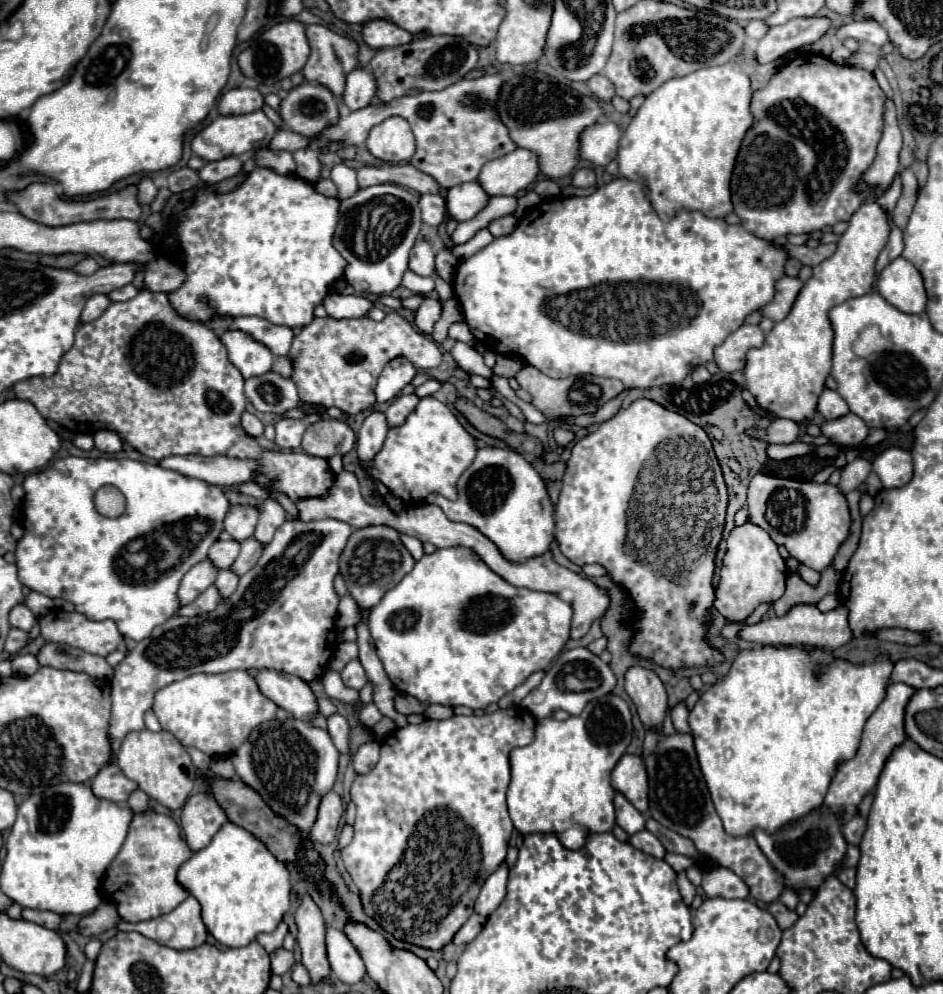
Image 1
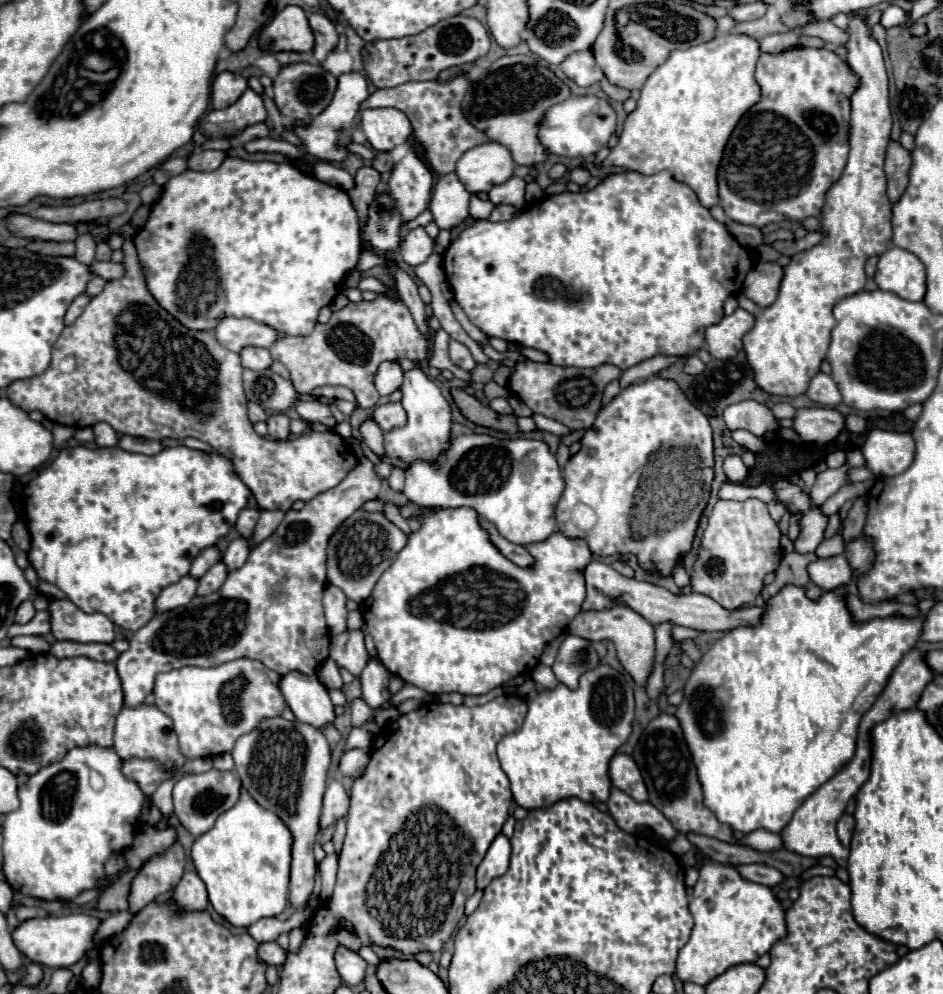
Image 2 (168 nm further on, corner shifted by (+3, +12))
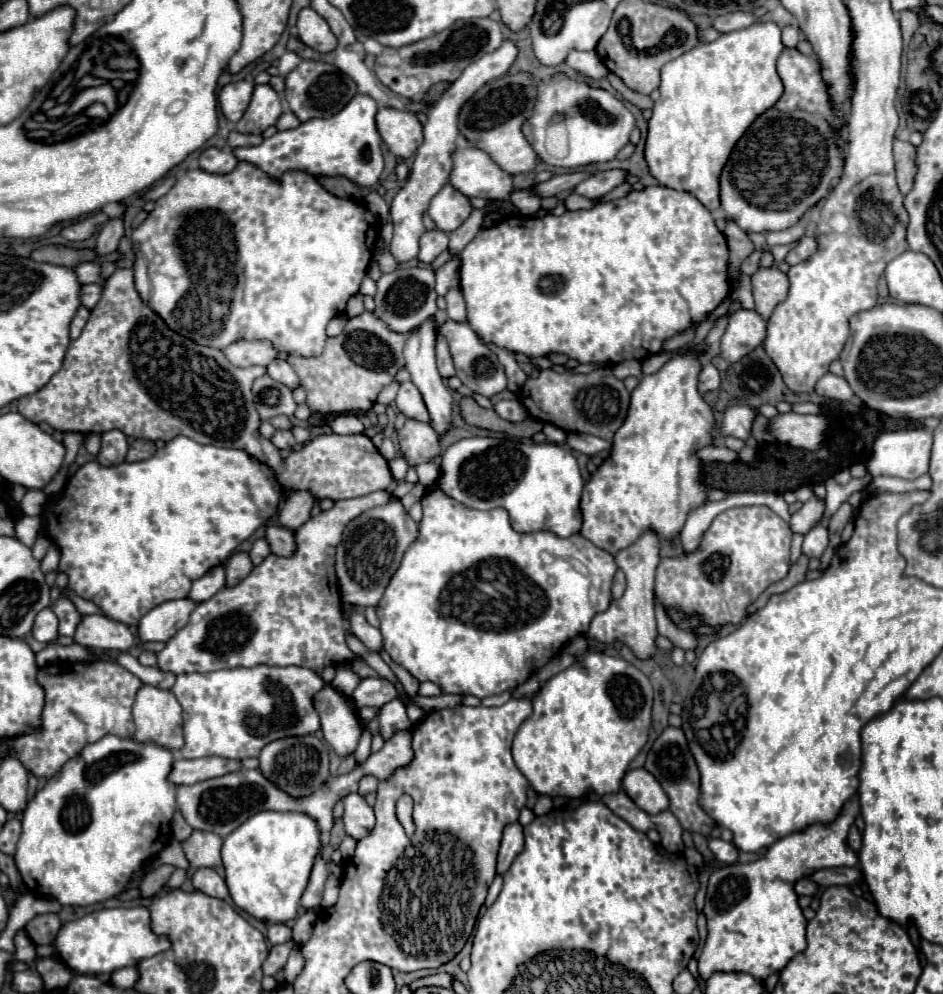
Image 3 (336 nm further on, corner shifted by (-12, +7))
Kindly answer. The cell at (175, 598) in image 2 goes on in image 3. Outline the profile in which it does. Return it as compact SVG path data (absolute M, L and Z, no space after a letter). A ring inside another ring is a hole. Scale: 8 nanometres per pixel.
M190 597L164 601L150 609L138 625L142 641L168 641L176 631L180 631L192 613L196 603Z

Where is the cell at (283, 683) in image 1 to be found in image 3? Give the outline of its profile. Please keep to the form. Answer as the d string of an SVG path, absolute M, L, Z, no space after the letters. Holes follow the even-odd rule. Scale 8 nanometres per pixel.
M324 685L314 697L314 707L318 711L326 743L342 757L352 753L358 745L362 727L348 701L336 689Z

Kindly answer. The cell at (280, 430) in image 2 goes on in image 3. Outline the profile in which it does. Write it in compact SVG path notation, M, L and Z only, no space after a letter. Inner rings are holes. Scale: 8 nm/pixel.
M276 431L272 437L272 443L278 449L294 449L296 447L296 439L294 439L292 431Z

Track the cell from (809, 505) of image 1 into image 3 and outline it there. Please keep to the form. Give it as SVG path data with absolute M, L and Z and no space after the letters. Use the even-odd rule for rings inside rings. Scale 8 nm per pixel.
M816 525L806 537L802 545L802 553L808 557L822 557L824 549L828 547L828 529L822 525Z

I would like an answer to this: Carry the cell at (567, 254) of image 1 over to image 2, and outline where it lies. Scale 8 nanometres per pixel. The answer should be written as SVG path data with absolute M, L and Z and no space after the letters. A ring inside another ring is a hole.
M639 172L611 174L597 188L589 192L565 192L557 196L549 196L541 200L531 210L523 212L519 218L509 222L489 222L477 220L475 224L463 228L459 236L451 242L451 250L443 254L443 266L447 274L447 282L453 290L455 302L465 310L467 318L489 338L501 338L505 342L517 342L525 348L537 348L549 354L551 362L557 366L577 366L577 368L595 368L601 364L613 364L621 370L627 370L655 354L675 354L687 356L697 352L705 342L705 328L709 324L717 324L723 316L723 302L729 294L735 292L733 274L739 276L737 286L741 284L745 272L749 272L753 260L741 248L741 244L727 232L725 224L713 220L707 208L703 208L695 196L695 192L673 178L671 172L661 172L653 176L645 176Z

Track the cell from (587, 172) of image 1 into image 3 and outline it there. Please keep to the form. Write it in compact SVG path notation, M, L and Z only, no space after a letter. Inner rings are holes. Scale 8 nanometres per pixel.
M614 169L614 171L600 171L600 173L592 175L590 179L582 181L580 185L576 185L574 191L578 195L588 197L588 199L596 199L596 197L602 197L608 191L612 191L616 185L620 185L624 181L624 177L626 177L626 173L618 171L618 169Z

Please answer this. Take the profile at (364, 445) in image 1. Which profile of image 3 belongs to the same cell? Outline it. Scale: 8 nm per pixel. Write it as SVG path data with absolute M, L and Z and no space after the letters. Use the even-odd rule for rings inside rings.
M374 491L364 497L336 501L332 509L320 511L310 517L296 533L296 549L292 557L280 557L270 553L252 573L242 579L236 587L224 587L214 597L204 603L198 603L190 615L186 627L182 627L174 637L166 641L166 647L156 653L158 669L178 673L208 673L218 669L234 669L234 667L256 667L256 665L276 665L276 667L306 667L320 675L326 667L342 665L354 659L354 653L346 645L346 633L350 629L348 621L342 617L342 601L338 593L338 579L334 571L334 555L336 547L342 539L344 527L358 517L360 513L386 505L390 501L390 493Z

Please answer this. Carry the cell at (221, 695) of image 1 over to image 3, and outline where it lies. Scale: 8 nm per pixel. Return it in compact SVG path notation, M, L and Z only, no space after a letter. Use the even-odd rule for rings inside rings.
M256 665L252 669L236 667L178 675L170 691L184 713L186 745L180 755L184 759L258 757L260 749L270 741L314 733L320 729L320 719L312 705L312 697L322 685L322 677L304 667Z

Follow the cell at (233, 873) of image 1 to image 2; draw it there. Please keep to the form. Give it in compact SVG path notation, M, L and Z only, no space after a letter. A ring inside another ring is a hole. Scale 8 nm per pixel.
M241 790L241 800L227 812L223 812L215 826L197 838L193 844L191 856L197 874L207 886L209 902L213 908L229 920L233 926L249 926L259 918L279 916L287 904L287 886L289 886L289 864L291 864L291 844L293 836L285 822L265 808L261 808L245 790Z

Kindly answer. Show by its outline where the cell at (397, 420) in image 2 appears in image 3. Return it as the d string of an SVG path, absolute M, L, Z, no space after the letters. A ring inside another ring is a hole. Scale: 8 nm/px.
M406 419L404 427L398 431L400 449L410 465L426 463L438 455L438 435L428 423Z

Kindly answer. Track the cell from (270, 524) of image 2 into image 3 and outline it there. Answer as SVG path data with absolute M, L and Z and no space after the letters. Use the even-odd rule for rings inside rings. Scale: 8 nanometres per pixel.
M296 491L286 499L286 503L278 515L278 521L282 527L296 531L300 525L304 525L304 521L308 521L312 507L314 507L314 497L310 493Z

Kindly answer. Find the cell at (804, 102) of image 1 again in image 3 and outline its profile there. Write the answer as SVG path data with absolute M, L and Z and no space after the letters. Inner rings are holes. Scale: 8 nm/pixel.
M784 49L778 57L778 75L784 83L784 95L780 101L762 113L742 139L732 149L732 155L720 175L720 201L726 219L738 223L744 231L782 231L796 225L802 215L818 205L834 187L834 179L844 173L842 149L836 133L846 125L844 117L838 117L830 103L828 85L820 73L820 61L806 57L798 49Z

